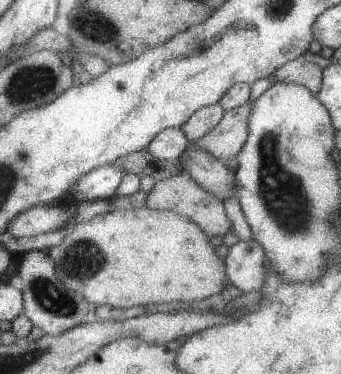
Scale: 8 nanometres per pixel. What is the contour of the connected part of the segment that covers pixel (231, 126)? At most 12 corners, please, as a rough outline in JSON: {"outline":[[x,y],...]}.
{"outline":[[255,102],[227,110],[194,144],[225,162],[248,140]]}

